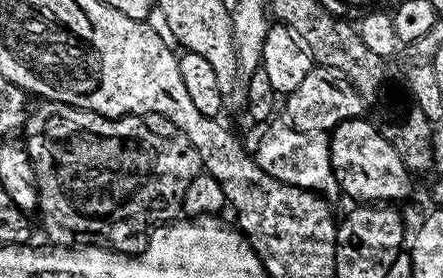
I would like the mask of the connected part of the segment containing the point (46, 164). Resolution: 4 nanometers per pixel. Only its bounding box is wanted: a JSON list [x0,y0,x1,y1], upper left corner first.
[25,101,203,255]

